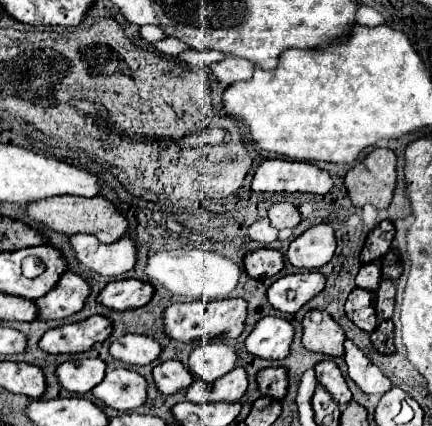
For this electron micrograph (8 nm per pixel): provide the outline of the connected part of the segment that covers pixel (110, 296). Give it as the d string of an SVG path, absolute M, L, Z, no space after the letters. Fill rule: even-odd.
M121 279L105 285L97 295L97 303L105 305L111 311L127 311L139 309L149 303L153 297L153 287L149 283L137 279Z

